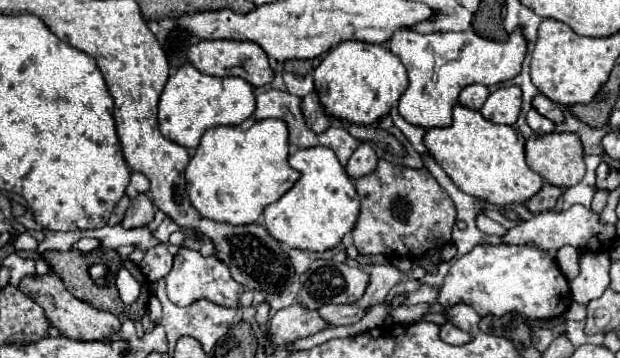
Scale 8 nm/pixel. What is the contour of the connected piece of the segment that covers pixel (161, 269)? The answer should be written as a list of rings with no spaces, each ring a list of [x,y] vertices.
[[[160,243],[152,249],[148,249],[142,263],[140,263],[140,269],[150,281],[158,281],[158,279],[166,277],[172,269],[172,255],[166,249],[166,245]]]

